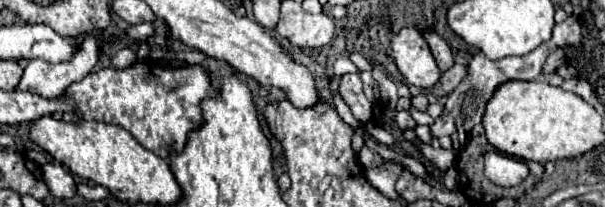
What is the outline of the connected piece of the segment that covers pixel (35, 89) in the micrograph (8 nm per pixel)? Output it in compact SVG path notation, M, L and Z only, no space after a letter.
M91 30L83 34L83 46L75 50L71 62L43 62L41 58L35 58L27 64L25 74L17 86L17 90L29 90L33 94L39 94L43 98L57 98L63 94L63 90L73 84L83 80L93 66L99 60L99 34L103 30Z

